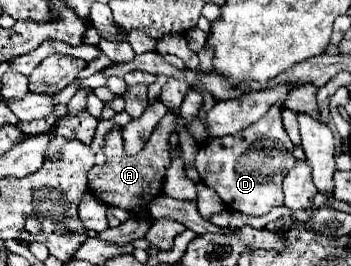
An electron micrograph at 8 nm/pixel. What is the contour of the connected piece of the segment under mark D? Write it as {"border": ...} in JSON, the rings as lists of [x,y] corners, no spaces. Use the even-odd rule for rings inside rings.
{"border":[[[270,107],[270,111],[262,119],[258,119],[254,125],[246,127],[238,135],[226,135],[226,137],[220,137],[220,139],[210,139],[198,149],[196,169],[200,171],[202,183],[212,187],[230,211],[240,211],[244,215],[256,217],[256,215],[266,215],[272,207],[284,205],[282,179],[290,171],[290,167],[294,167],[296,159],[294,159],[294,153],[292,153],[294,143],[290,141],[290,137],[286,135],[286,131],[282,127],[280,109],[282,107]]]}

